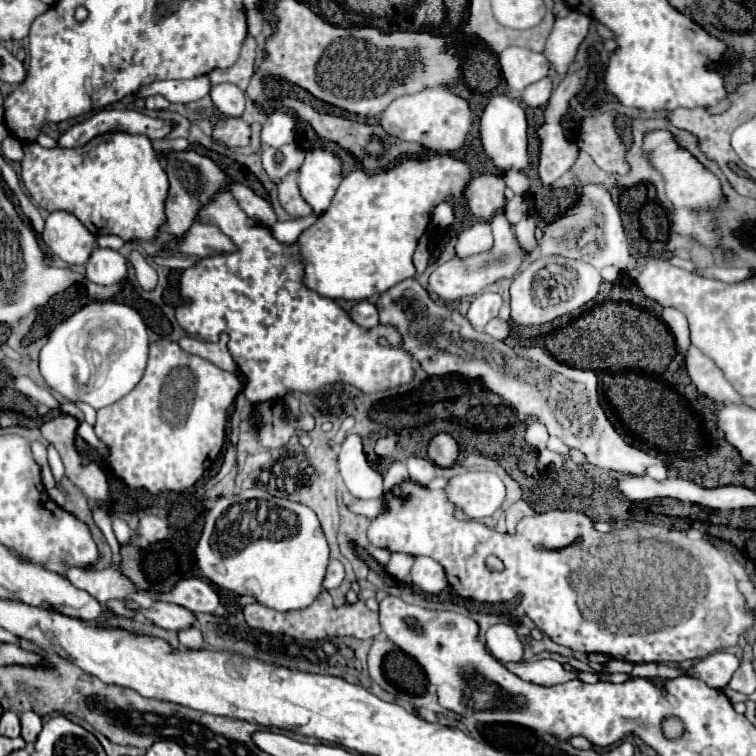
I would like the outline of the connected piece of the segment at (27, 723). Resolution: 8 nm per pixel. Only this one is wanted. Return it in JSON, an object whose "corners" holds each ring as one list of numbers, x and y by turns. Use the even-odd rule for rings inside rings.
{"corners":[[33,711,21,713,21,737,23,737,27,743,37,739,41,727,43,727,43,721,41,721,39,715,35,715]]}

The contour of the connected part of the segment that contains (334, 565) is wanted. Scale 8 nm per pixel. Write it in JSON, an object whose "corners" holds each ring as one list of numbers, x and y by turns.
{"corners":[[329,561,327,565,327,575,323,579,323,587,325,589,333,589,339,587,343,581,343,565,339,561]]}

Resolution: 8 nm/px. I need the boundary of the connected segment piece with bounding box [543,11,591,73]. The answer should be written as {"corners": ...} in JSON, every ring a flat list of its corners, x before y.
{"corners":[[571,11,563,19,555,19,555,25,547,39,543,55,549,59,551,67,557,73,567,73,569,63,573,61,579,45,587,37,589,23,591,23,591,17,577,11]]}

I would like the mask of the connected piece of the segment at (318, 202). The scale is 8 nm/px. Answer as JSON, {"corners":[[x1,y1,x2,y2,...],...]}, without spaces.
{"corners":[[314,149,306,153,297,183,313,213,321,215,329,207,341,179,341,161,327,150]]}

